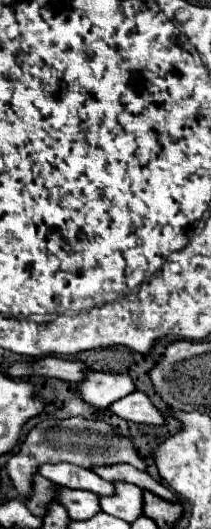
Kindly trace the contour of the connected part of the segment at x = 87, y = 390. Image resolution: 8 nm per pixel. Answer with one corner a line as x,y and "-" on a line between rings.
87,371
87,377
79,387
81,397
99,409
107,409
113,401
135,391
135,383
127,373

